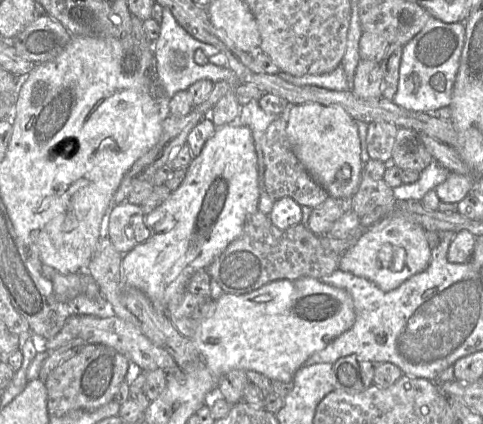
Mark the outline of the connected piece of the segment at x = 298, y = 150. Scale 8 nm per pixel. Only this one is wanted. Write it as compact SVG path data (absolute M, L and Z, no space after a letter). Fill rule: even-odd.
M315 102L289 105L286 132L294 154L329 197L354 196L361 182L364 163L357 125L342 107Z

